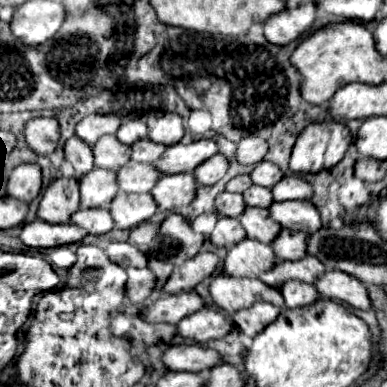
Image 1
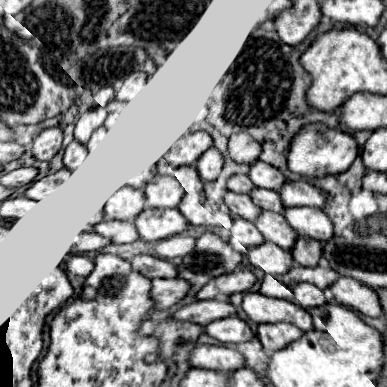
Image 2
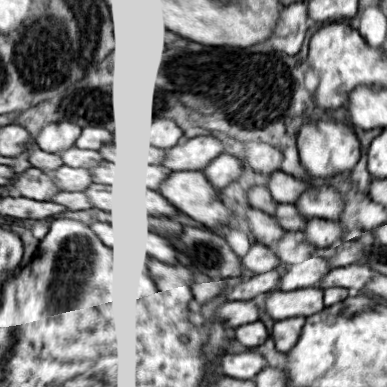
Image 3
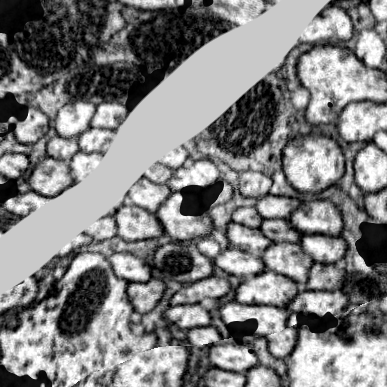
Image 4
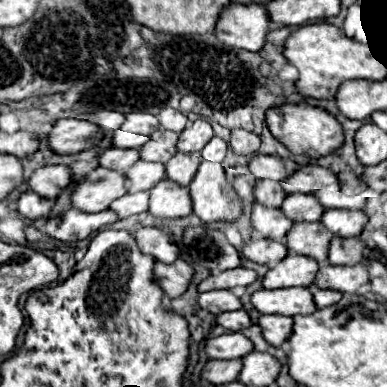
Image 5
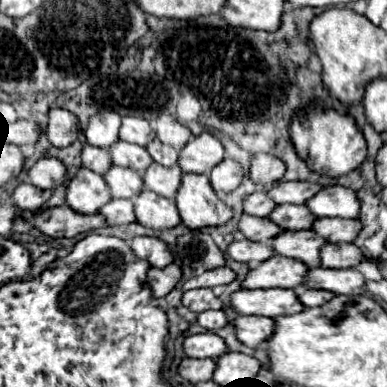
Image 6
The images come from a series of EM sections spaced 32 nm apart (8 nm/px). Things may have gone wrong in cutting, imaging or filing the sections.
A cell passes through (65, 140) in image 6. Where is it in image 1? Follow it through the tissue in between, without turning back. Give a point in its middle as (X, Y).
(42, 134)

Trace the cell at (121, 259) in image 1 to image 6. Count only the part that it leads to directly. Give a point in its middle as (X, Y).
(156, 251)

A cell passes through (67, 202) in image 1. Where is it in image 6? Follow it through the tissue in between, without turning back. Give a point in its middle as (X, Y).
(89, 190)

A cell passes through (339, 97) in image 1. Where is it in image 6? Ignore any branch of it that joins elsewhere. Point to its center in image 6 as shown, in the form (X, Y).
(384, 104)

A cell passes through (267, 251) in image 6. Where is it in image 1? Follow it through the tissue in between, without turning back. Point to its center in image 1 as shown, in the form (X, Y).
(227, 232)

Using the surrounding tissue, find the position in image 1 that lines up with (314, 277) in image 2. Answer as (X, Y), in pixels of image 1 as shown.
(304, 273)

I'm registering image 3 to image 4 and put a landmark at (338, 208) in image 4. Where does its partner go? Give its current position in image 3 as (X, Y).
(345, 193)

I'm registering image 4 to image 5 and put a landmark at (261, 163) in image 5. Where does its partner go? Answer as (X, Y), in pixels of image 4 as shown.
(273, 204)

